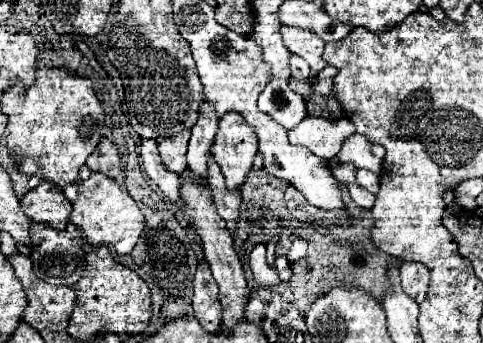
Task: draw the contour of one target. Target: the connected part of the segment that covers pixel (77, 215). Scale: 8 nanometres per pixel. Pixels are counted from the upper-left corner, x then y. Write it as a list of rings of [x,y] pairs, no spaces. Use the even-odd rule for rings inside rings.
[[[93,172],[89,180],[79,182],[79,194],[73,202],[73,212],[69,220],[85,232],[87,240],[93,246],[107,244],[115,248],[117,254],[129,254],[145,228],[145,220],[137,202],[125,192],[123,186],[101,172]]]

